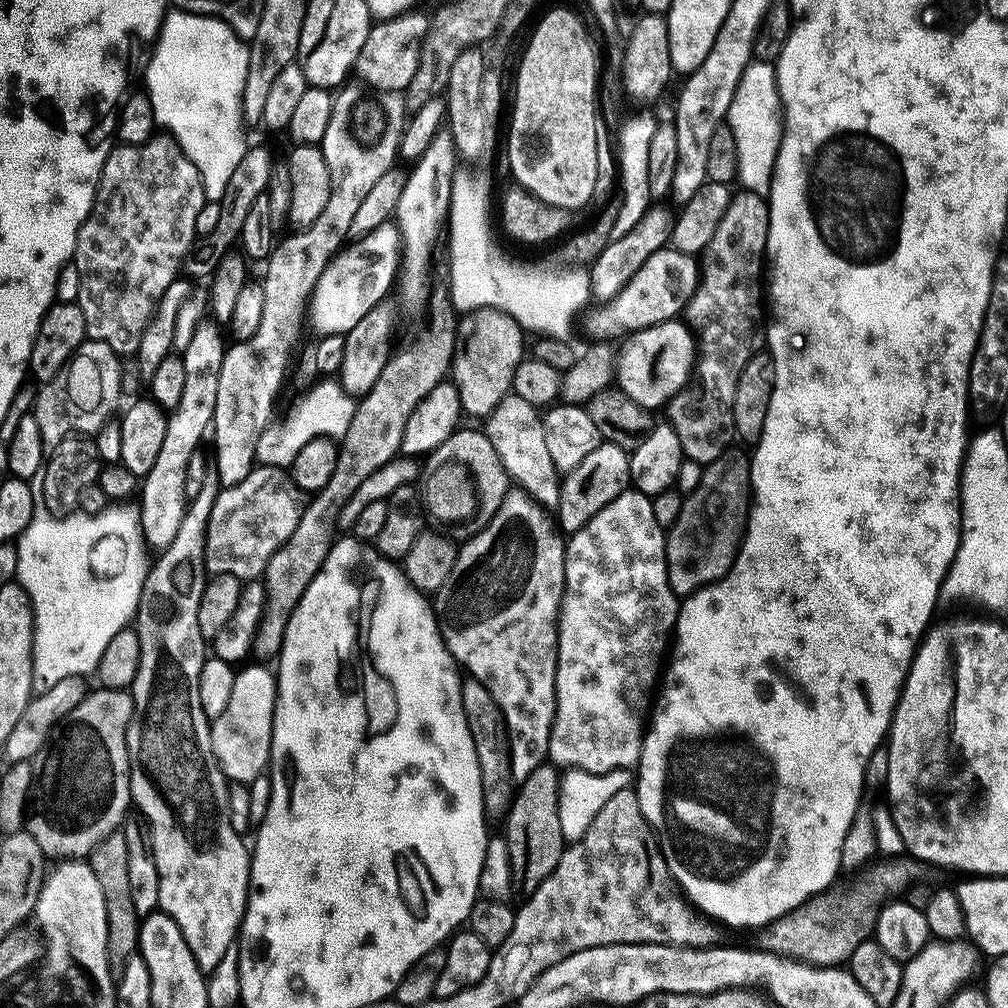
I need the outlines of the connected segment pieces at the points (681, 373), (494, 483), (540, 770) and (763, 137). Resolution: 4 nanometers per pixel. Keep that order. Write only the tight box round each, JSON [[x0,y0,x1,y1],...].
[[614,319,698,409],[418,431,510,534],[506,762,566,894],[726,63,782,197]]

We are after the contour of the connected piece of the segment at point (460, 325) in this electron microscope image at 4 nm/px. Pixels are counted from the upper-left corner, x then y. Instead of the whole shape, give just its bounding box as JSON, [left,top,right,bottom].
[450,308,526,417]

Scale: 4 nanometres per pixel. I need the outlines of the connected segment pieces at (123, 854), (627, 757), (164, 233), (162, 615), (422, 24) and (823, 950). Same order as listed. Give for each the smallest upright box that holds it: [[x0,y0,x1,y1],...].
[[90,830,142,981],[548,490,681,774],[74,134,206,358],[128,470,250,974],[354,10,430,94],[763,858,922,965]]

